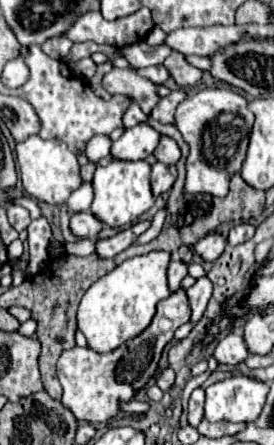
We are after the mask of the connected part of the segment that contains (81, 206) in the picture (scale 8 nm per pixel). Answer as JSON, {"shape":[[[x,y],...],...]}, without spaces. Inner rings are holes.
{"shape":[[[82,183],[80,189],[76,189],[68,201],[66,201],[66,207],[68,207],[68,213],[86,213],[90,209],[90,201],[92,201],[92,183]]]}

